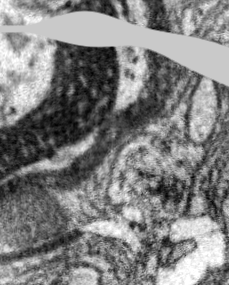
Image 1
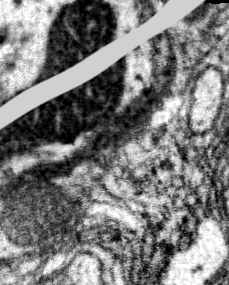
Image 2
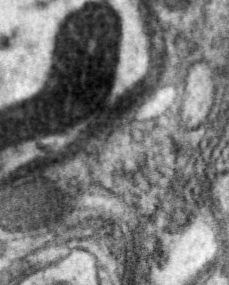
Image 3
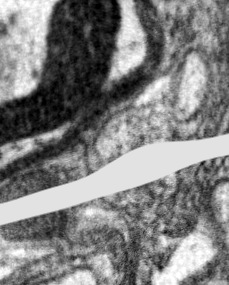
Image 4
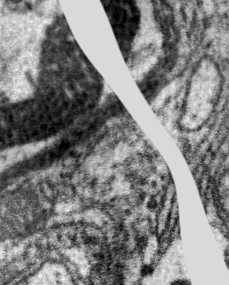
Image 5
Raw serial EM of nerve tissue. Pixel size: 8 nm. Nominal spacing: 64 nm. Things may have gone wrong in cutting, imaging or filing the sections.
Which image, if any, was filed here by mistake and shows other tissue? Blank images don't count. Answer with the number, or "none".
none

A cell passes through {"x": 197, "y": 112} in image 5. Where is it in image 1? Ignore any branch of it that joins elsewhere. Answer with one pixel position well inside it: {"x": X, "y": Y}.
{"x": 203, "y": 111}

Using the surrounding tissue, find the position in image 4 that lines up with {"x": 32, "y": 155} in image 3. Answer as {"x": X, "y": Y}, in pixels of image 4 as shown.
{"x": 31, "y": 150}

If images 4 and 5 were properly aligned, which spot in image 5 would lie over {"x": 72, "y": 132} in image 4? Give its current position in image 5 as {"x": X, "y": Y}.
{"x": 65, "y": 144}

